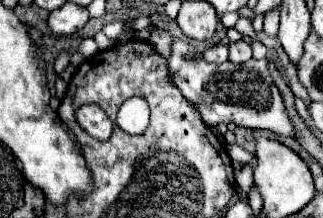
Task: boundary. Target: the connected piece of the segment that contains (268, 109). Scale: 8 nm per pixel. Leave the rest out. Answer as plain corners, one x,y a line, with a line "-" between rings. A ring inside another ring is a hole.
176,41
172,45
172,59
168,63
174,85
182,91
182,95
194,103
200,111
200,117
206,125
222,125
222,123
236,123
240,127
250,129
268,129
278,135
292,137
294,129
288,121
282,97
272,83
268,73
266,59
250,59
246,63
222,63
214,65
202,59
202,55
188,43

